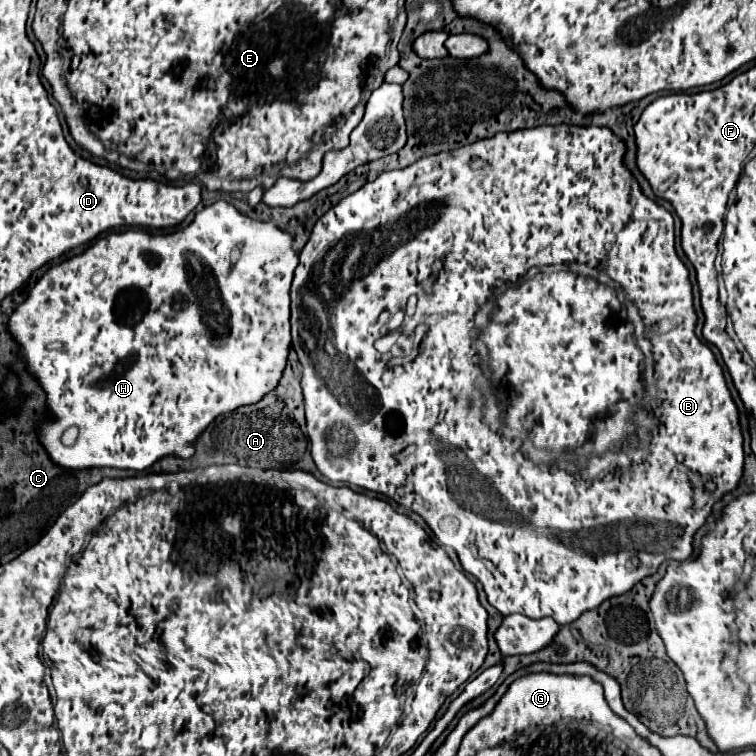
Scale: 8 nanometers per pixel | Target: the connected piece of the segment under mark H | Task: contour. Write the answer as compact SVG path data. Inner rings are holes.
M217 201L195 215L195 219L181 231L169 235L151 235L145 231L121 231L99 239L81 255L75 255L51 267L29 291L29 297L15 309L9 319L9 331L19 341L21 353L29 363L29 371L39 379L47 393L47 403L53 411L53 421L39 425L39 439L49 451L49 457L67 469L87 467L117 467L143 471L165 455L189 459L193 455L191 443L201 431L221 413L233 411L241 405L257 403L265 393L273 391L285 369L289 335L289 287L299 259L291 247L291 237L267 221L249 219L233 205ZM67 287L77 287L77 297Z

